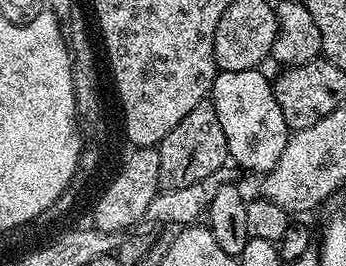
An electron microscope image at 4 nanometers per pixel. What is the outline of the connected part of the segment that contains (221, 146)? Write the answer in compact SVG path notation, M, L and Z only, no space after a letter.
M210 101L199 103L197 109L189 112L174 129L169 129L158 143L157 150L161 161L159 186L165 191L197 185L197 181L205 181L205 177L217 173L229 163L225 133L221 129L217 109L213 109Z

